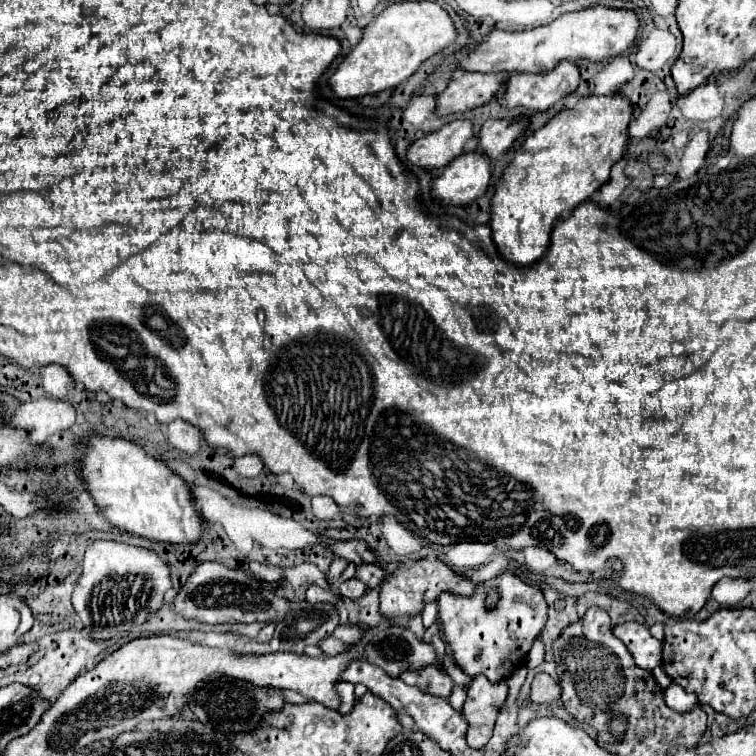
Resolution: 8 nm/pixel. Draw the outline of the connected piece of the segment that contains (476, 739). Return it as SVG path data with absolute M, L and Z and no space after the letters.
M478 675L468 687L468 699L464 703L462 715L468 721L468 745L474 749L486 747L492 737L494 723L498 719L500 707L508 697L506 681L490 683L486 677Z

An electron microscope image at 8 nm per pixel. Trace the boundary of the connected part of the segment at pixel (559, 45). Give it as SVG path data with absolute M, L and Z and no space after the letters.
M588 7L582 11L564 13L548 25L528 31L500 31L494 29L468 57L460 59L462 69L482 73L544 73L554 69L560 61L604 61L614 59L630 49L638 35L638 17L632 9Z

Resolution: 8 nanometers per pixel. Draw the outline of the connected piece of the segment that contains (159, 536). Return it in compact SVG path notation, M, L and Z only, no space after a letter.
M100 435L90 437L86 443L86 449L88 451L84 457L82 475L88 481L90 495L94 497L96 505L102 509L102 513L112 525L132 535L138 535L150 541L162 541L162 543L196 543L202 537L206 523L194 505L192 489L188 487L186 481L182 481L180 475L170 471L164 461L146 453L136 443L120 439L120 437L100 437Z

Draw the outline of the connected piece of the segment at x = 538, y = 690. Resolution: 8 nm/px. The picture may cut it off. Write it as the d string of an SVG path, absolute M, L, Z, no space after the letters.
M538 673L532 681L532 701L550 705L550 703L556 703L558 699L560 699L558 683L550 675Z

